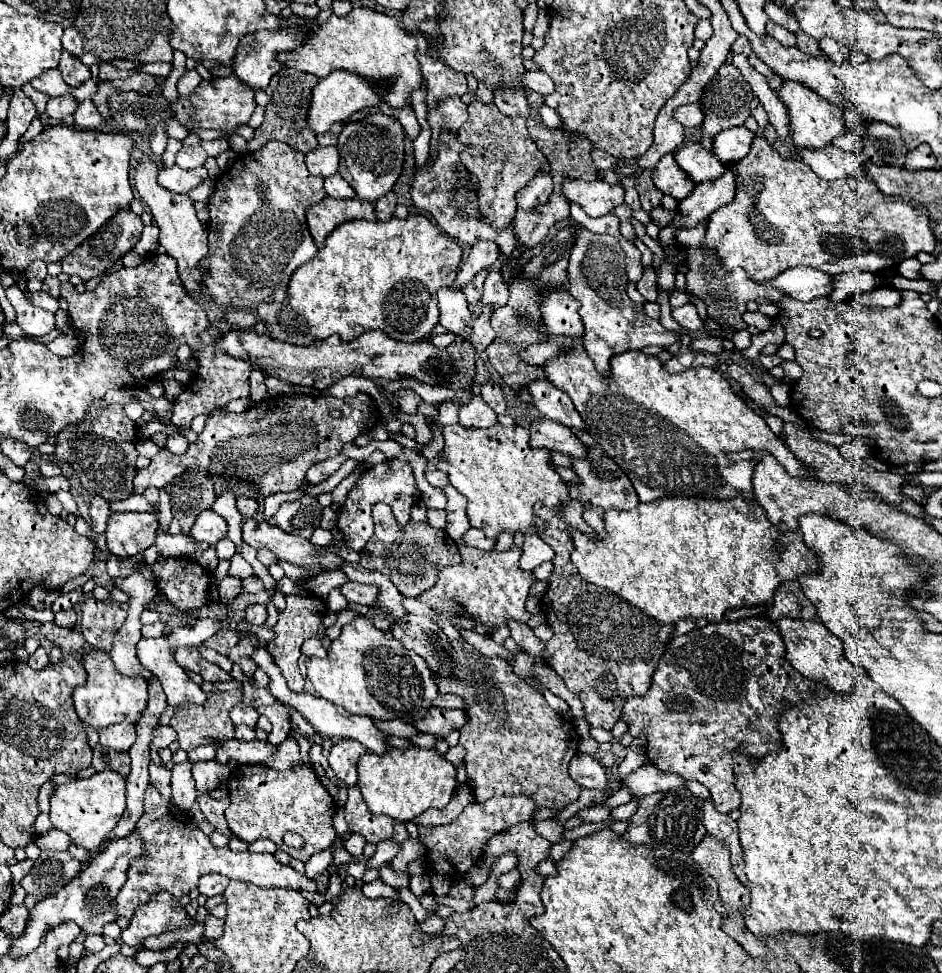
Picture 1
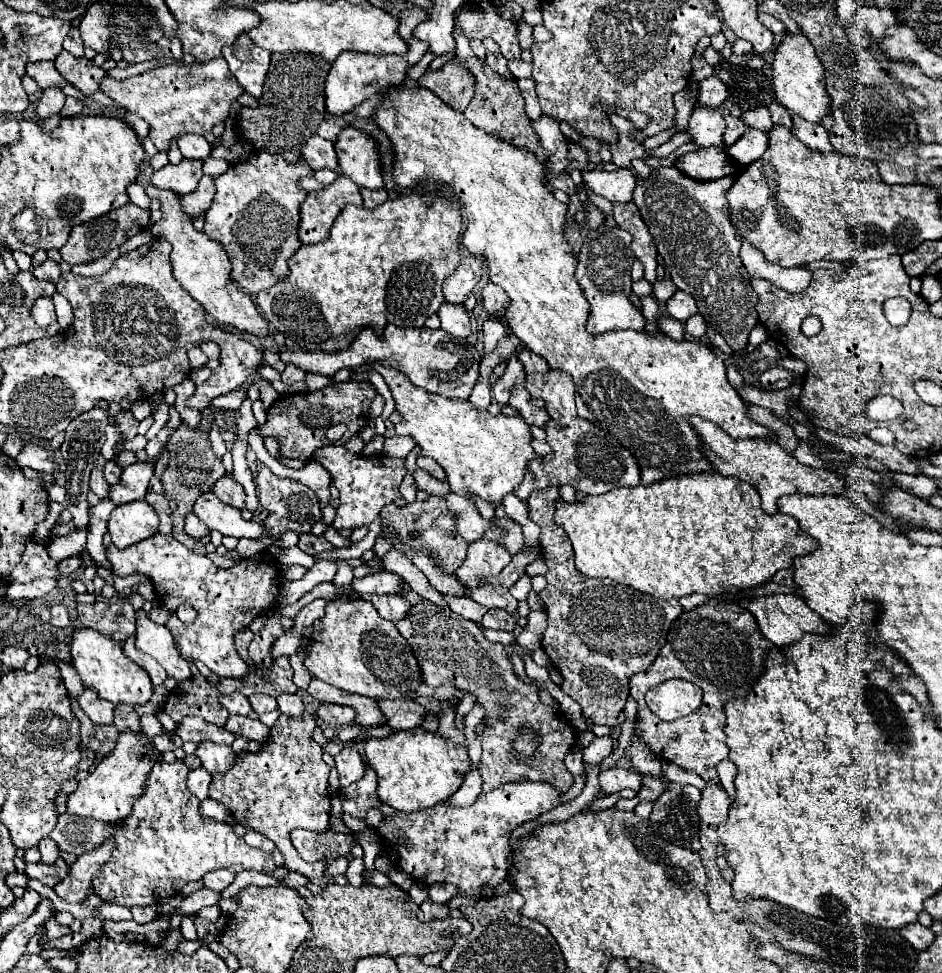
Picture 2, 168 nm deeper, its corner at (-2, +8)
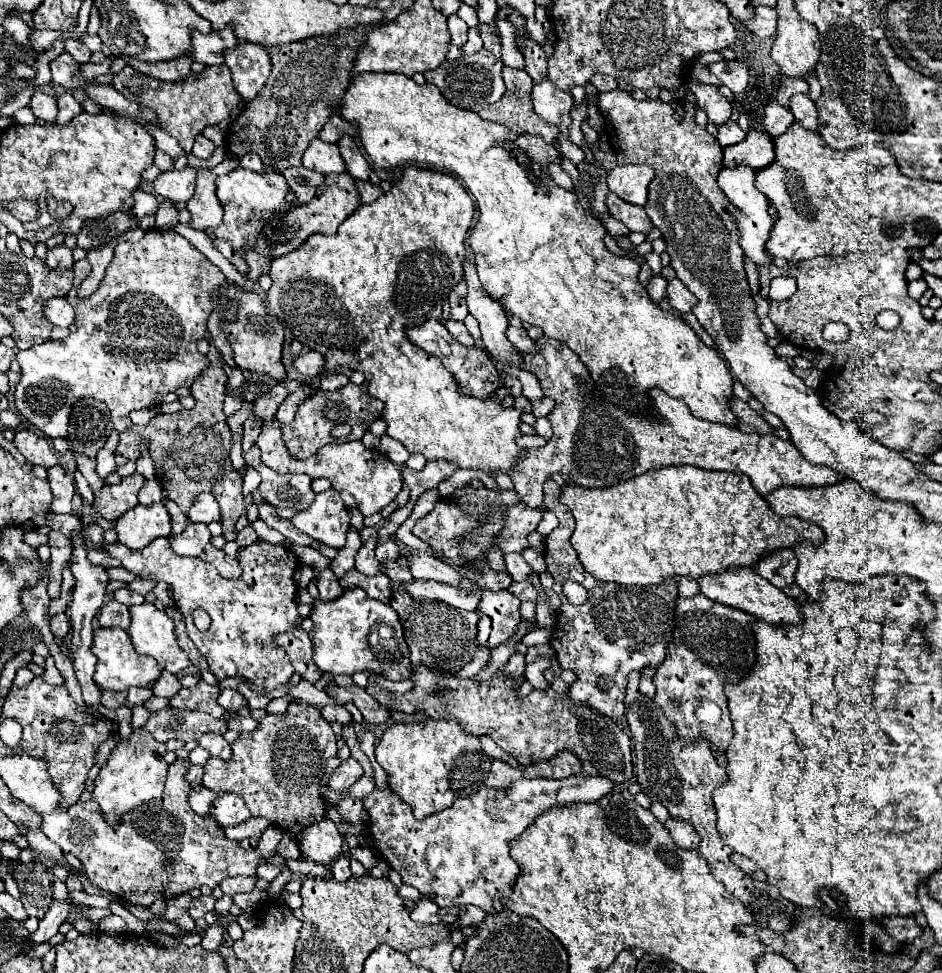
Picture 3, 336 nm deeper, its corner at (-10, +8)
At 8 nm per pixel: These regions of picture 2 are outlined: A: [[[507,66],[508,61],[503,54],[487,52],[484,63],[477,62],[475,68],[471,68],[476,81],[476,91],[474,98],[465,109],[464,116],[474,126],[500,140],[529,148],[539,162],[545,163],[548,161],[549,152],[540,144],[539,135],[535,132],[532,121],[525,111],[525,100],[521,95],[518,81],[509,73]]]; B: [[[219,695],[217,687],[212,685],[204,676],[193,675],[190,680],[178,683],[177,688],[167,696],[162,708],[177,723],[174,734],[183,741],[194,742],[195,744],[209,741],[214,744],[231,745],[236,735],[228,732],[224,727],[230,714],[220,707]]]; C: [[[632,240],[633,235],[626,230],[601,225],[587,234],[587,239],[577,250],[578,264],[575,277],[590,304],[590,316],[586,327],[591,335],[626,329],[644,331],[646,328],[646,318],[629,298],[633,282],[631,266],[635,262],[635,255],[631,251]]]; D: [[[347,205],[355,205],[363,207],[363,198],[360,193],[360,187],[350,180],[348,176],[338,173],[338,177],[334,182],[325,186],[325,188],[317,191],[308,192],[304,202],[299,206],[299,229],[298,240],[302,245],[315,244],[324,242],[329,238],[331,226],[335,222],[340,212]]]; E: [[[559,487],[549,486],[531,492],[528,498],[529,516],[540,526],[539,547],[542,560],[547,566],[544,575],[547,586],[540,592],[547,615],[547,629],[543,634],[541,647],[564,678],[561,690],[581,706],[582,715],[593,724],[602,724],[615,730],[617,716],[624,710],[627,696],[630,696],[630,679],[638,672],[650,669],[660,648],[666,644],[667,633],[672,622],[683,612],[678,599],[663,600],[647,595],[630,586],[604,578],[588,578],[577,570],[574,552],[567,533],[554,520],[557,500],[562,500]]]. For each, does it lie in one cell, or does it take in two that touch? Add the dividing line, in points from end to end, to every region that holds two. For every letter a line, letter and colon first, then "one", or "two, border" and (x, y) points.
A: two, border (484, 63), (504, 78), (514, 77)
B: two, border (177, 723), (186, 716), (198, 715), (211, 723), (223, 727)
C: one
D: one
E: one

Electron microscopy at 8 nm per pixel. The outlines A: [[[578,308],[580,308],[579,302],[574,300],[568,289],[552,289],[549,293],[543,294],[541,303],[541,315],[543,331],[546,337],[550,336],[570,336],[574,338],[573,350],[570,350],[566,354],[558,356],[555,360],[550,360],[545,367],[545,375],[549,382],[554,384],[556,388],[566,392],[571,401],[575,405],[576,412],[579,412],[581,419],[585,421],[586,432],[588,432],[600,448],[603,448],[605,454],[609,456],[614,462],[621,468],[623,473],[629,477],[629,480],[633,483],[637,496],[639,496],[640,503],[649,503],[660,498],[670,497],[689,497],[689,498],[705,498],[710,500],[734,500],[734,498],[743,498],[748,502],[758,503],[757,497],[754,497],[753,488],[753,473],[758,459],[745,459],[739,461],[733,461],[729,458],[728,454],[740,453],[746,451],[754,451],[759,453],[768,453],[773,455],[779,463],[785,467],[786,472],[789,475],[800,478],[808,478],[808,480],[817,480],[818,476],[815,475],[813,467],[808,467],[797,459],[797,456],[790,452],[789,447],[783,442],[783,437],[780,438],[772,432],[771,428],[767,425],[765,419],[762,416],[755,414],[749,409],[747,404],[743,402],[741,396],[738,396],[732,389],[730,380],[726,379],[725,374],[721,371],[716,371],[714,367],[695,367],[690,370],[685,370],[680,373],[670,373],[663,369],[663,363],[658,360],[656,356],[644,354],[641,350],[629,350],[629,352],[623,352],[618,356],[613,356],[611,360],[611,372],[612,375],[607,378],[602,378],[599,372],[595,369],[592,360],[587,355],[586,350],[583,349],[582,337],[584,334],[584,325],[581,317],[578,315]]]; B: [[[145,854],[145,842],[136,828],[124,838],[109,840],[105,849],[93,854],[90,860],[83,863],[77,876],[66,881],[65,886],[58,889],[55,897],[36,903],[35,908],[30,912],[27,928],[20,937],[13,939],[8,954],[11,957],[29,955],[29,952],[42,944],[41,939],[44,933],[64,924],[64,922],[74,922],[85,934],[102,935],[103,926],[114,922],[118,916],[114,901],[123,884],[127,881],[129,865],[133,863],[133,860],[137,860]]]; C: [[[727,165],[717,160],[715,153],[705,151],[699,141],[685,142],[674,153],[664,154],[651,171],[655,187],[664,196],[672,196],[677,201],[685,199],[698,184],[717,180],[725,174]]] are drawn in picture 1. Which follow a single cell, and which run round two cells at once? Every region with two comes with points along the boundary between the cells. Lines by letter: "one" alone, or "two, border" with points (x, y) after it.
A: one
B: one
C: two, border (674, 153), (674, 162), (694, 186)

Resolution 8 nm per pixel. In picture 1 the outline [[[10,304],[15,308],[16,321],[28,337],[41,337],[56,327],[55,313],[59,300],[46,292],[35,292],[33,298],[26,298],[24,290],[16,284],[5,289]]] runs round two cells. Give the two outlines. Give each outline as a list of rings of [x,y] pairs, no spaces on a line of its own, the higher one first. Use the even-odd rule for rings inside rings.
[[[16,284],[5,289],[5,294],[17,312],[15,323],[28,337],[45,336],[56,327],[55,313],[30,304],[24,290]]]
[[[35,292],[35,296],[33,298],[26,298],[29,300],[30,304],[34,304],[37,307],[43,308],[47,311],[51,311],[56,313],[59,310],[59,300],[46,292]]]

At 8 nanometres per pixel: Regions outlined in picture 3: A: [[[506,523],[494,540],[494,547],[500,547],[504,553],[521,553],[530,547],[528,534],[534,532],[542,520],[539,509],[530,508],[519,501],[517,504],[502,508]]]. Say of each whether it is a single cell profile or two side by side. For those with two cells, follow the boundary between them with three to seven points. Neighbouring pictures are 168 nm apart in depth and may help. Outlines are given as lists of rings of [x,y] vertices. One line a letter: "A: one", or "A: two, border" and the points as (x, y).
A: one

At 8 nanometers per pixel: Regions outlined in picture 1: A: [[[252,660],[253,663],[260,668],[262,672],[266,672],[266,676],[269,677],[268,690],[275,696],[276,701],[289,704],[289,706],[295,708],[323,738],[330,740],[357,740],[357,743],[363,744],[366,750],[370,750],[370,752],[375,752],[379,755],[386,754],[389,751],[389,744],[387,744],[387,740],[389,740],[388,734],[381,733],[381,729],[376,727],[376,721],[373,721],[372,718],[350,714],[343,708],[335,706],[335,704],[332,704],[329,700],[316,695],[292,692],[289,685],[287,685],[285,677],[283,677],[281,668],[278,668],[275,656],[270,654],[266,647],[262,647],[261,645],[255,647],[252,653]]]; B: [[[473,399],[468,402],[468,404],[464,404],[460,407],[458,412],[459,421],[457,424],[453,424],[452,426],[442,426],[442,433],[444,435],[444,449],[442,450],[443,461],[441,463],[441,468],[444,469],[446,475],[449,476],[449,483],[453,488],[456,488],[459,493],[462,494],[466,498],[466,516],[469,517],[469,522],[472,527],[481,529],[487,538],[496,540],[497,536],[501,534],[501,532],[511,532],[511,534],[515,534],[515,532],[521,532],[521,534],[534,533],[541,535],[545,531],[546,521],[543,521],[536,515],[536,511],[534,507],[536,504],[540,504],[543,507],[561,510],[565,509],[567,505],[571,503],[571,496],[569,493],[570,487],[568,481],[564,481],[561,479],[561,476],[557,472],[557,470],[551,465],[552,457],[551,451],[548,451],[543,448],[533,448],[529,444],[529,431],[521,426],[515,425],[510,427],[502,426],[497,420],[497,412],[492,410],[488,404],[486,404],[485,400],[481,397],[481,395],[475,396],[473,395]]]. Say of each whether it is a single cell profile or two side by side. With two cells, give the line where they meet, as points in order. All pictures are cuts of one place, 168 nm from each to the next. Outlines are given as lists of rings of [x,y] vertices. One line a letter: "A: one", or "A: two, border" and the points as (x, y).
A: one
B: two, border (458, 423), (464, 427), (487, 427), (495, 423), (499, 424)

